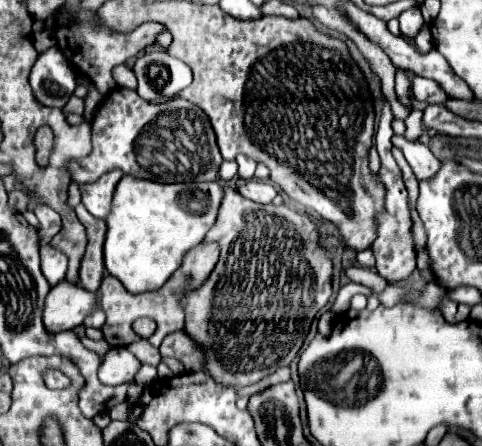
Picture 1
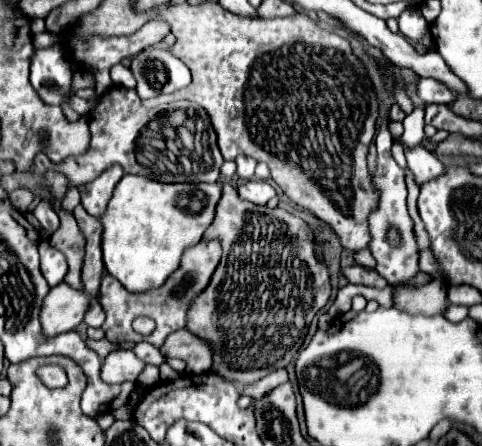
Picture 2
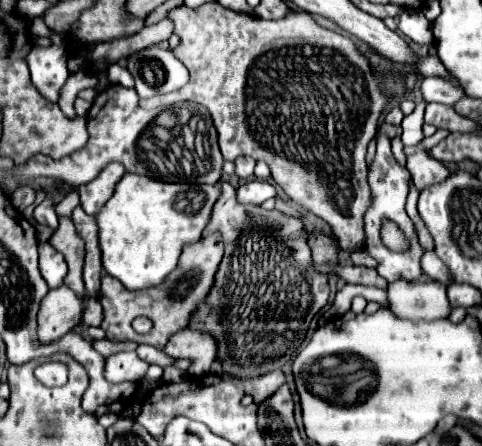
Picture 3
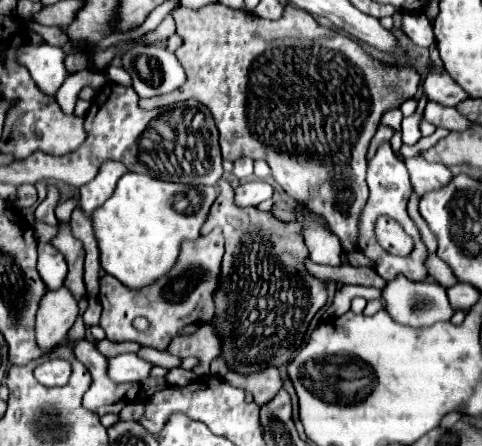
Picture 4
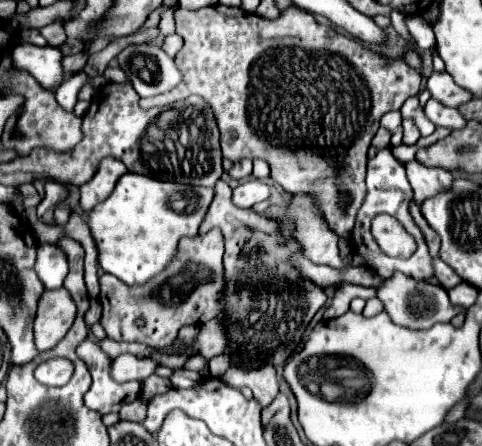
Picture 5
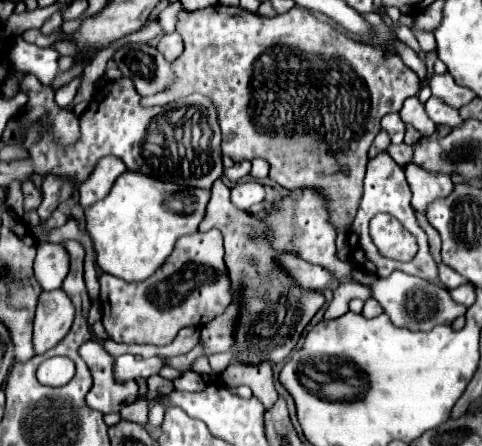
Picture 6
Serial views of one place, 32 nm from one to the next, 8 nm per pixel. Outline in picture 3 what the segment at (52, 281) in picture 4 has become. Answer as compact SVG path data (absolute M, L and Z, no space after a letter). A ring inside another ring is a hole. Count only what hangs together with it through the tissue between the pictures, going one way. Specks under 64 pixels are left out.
M42 242L38 246L38 252L40 252L40 272L42 272L44 280L48 282L50 288L60 286L66 276L64 256L56 248L52 248L48 242Z

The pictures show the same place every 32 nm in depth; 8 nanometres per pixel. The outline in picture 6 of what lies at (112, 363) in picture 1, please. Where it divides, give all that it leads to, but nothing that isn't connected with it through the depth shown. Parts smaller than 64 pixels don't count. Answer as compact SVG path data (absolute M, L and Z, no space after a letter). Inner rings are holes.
M122 354L114 362L114 376L118 382L126 380L136 380L136 378L148 378L152 374L158 374L158 370L164 366L164 360L154 356L154 358L140 358L136 360L132 354Z

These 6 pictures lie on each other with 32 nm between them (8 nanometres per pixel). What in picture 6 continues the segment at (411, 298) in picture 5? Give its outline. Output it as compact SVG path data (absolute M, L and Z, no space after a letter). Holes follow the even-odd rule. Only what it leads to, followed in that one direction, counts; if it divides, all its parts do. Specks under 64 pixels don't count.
M394 272L388 278L376 280L370 286L370 290L372 290L372 298L376 298L382 304L384 312L390 316L392 324L408 330L432 330L436 324L450 324L454 318L466 312L464 306L452 302L448 290L438 282L420 280L404 272Z

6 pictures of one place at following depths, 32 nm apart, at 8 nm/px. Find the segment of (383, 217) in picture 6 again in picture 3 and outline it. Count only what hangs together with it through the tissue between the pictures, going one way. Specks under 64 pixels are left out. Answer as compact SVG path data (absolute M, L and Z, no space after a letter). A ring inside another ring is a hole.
M384 222L384 226L382 226L382 242L392 250L406 250L408 248L408 242L406 242L404 234L392 222Z

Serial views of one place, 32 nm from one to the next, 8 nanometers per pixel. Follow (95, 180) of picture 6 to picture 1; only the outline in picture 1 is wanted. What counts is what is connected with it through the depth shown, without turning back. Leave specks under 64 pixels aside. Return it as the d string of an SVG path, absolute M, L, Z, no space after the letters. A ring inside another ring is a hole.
M112 170L108 174L104 174L96 184L84 184L80 186L82 190L82 204L86 206L86 210L104 220L108 218L110 210L112 210L112 198L114 198L114 190L116 190L116 184L120 182L124 174L120 170Z

